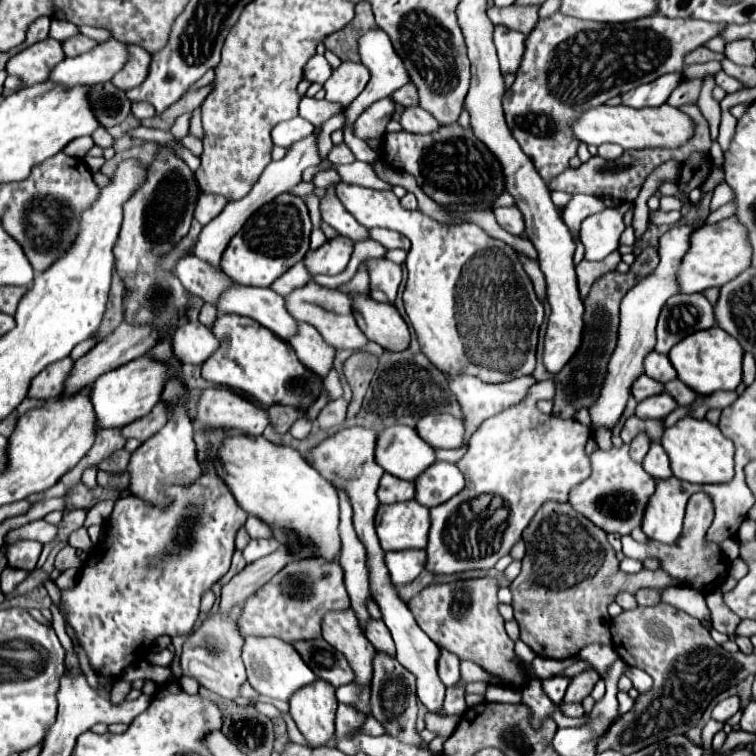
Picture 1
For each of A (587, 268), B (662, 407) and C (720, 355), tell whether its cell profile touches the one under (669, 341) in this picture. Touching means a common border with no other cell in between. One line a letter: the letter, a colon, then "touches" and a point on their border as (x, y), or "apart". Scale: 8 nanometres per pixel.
A: apart
B: apart
C: touches (688, 335)

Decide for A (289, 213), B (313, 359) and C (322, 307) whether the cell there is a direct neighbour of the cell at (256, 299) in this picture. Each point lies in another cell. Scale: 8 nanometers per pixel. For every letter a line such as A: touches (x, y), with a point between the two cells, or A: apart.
A: touches (250, 285)
B: touches (293, 331)
C: touches (288, 310)

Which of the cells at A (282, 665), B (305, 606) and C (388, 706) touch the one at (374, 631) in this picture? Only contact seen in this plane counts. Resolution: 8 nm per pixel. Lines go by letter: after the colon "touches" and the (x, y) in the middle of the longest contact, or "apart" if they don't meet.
A: apart
B: apart
C: touches (386, 652)

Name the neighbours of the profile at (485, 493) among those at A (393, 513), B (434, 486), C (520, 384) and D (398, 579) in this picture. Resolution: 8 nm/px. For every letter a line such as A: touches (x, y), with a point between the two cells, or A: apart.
A: touches (429, 528)
B: touches (457, 493)
C: touches (502, 410)
D: touches (426, 558)

